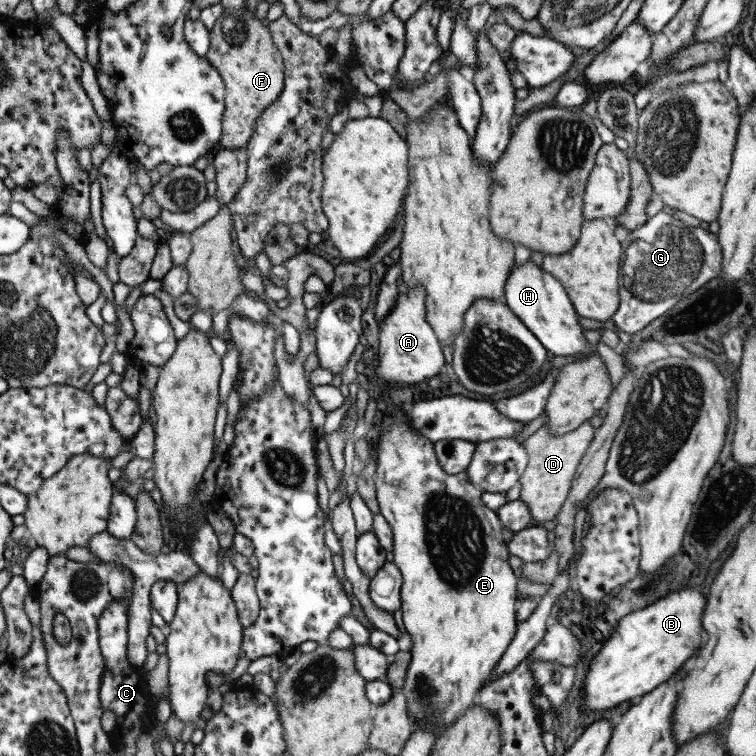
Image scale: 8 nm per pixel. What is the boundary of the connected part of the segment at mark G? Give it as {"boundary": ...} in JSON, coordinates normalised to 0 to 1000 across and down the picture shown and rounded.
{"boundary":[[[877,278],[829,307],[831,328],[823,328],[820,403],[808,418],[811,435],[832,443],[851,437],[865,421],[888,410],[905,392],[947,369],[955,357],[955,327],[946,308],[913,299]]]}

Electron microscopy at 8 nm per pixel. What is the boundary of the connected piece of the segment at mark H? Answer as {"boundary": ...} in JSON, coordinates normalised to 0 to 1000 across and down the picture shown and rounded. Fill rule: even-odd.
{"boundary":[[[698,343],[696,349],[675,356],[675,365],[667,384],[671,405],[692,429],[706,442],[712,451],[735,471],[757,471],[778,466],[776,450],[771,434],[765,426],[762,410],[753,397],[743,376]]]}

